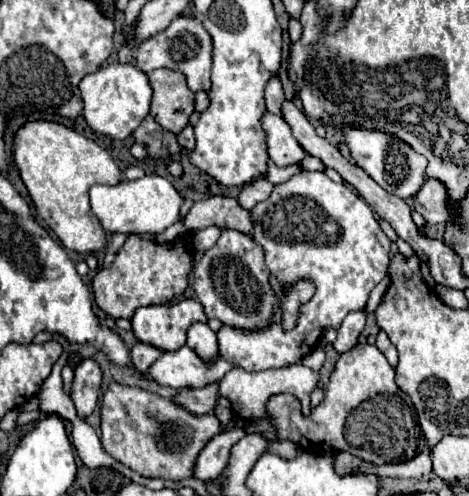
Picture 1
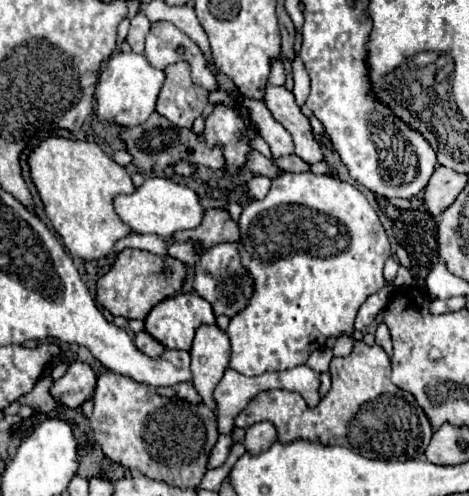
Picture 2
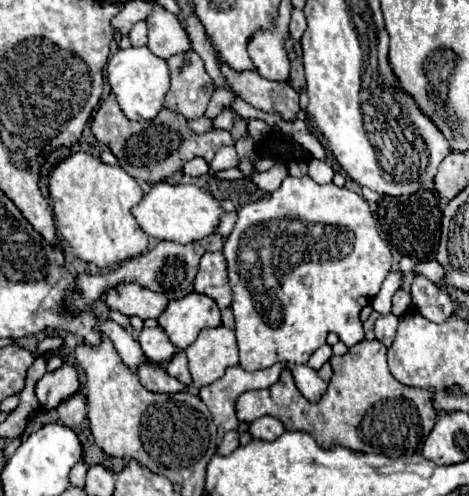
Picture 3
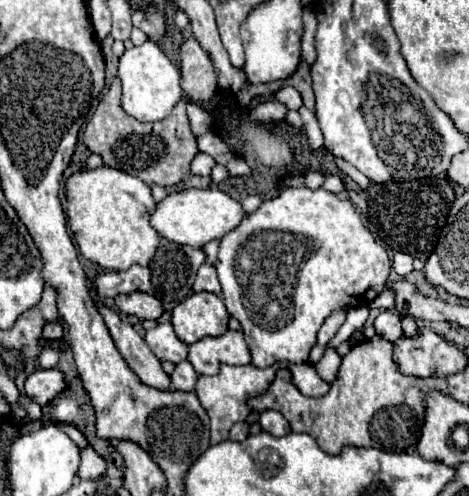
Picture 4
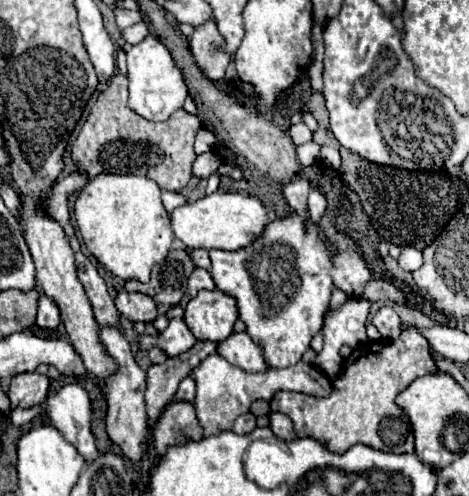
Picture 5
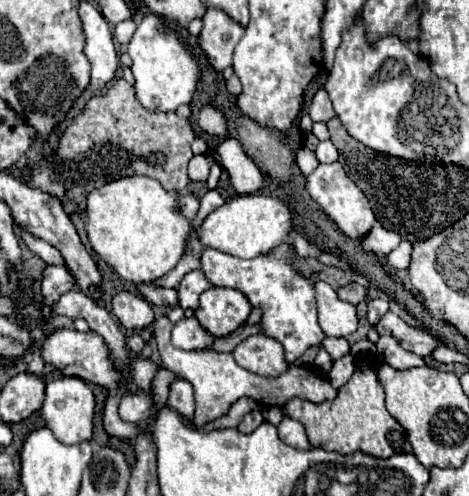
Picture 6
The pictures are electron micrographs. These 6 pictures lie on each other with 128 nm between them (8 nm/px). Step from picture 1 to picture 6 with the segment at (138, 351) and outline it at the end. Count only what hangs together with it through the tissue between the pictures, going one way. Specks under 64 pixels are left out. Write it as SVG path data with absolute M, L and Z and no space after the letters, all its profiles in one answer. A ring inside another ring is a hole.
M184 318L174 324L172 344L182 350L202 350L214 344L214 336L196 318ZM130 334L130 336L126 336L126 348L128 348L128 352L140 354L142 348L144 348L144 344L146 344L146 342L142 340L140 334Z

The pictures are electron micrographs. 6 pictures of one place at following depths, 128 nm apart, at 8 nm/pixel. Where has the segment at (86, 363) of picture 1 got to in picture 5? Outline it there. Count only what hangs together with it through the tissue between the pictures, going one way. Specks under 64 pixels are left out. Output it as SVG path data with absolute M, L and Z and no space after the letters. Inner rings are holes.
M36 372L16 374L8 388L10 410L16 406L32 408L36 404L42 404L48 396L48 386L50 386L50 380L44 374L36 374Z

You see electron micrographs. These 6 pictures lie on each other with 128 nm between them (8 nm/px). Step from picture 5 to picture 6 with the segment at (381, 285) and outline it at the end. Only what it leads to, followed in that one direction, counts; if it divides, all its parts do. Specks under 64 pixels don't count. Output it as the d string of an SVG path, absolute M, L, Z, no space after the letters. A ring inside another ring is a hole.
M346 284L346 286L342 286L342 288L338 288L336 290L336 294L338 294L338 298L340 300L344 300L344 302L350 302L350 304L358 304L360 300L364 300L366 298L366 288L362 288L360 284Z

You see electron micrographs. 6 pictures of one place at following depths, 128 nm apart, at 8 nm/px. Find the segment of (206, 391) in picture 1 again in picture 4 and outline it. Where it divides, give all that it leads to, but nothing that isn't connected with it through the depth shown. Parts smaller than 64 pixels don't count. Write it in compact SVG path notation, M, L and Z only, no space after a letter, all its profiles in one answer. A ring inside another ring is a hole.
M90 284L90 296L92 296L98 312L102 314L116 348L120 350L122 358L132 368L132 372L140 378L140 382L146 386L158 388L158 390L168 390L170 376L162 370L160 360L152 354L148 344L144 344L144 340L136 334L136 330L126 320L122 320L116 310L112 310L108 306L98 306L96 290L92 284Z

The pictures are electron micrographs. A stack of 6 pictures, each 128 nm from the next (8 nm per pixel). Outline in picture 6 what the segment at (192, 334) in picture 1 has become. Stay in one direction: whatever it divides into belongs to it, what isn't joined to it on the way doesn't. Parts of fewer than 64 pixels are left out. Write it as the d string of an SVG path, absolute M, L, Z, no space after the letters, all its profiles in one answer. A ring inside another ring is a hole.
M256 334L246 338L236 346L232 354L242 368L266 378L280 376L290 368L290 364L284 360L282 344L266 334Z

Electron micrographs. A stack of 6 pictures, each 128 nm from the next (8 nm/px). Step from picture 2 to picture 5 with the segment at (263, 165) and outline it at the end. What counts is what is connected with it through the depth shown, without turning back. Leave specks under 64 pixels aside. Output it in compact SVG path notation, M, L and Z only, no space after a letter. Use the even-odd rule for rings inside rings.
M200 130L196 134L196 144L194 144L194 152L196 154L204 154L204 152L210 152L214 146L214 134L208 132L208 130Z

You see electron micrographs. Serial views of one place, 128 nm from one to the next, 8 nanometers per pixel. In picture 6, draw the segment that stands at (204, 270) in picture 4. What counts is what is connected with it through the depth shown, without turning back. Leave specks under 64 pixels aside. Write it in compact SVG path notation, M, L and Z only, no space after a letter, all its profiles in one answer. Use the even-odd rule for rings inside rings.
M200 270L188 272L188 274L182 278L180 286L178 286L178 298L180 298L178 304L180 304L184 310L196 308L198 296L200 296L204 290L208 290L210 286L212 286L212 284L206 280L206 276L204 276Z

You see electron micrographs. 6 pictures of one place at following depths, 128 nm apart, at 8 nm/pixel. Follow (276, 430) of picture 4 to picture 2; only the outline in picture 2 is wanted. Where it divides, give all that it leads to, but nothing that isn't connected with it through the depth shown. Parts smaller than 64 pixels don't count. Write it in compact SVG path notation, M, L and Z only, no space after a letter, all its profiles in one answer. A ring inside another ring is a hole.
M258 422L246 430L246 450L252 454L260 454L268 450L276 440L276 428L272 422Z

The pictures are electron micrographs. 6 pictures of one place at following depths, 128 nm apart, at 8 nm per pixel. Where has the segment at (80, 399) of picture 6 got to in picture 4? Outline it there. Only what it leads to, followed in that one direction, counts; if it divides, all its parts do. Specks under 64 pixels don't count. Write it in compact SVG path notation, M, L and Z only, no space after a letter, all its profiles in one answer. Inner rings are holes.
M86 444L80 450L80 458L82 458L82 464L80 464L80 470L78 470L80 478L98 478L98 476L106 474L104 458L98 456L90 444Z

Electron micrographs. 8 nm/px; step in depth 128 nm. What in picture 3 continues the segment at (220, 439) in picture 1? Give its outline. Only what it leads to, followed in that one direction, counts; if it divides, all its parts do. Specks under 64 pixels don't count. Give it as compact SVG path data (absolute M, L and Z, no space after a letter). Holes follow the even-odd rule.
M232 430L232 432L228 432L228 434L224 436L224 440L222 440L222 444L218 446L218 454L226 456L226 454L234 452L234 450L238 448L238 444L240 444L238 440L240 440L240 434L238 434L238 430Z

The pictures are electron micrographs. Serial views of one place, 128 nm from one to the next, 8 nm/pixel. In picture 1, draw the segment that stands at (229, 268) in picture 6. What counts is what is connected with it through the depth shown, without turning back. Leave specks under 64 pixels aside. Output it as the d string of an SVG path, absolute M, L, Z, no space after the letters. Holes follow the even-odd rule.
M298 172L288 182L276 184L270 198L264 202L258 202L250 210L250 214L252 214L252 234L250 236L264 250L264 262L270 272L270 286L276 292L276 296L282 298L286 294L286 290L292 288L292 284L296 284L300 280L310 280L316 288L312 300L308 300L300 306L300 316L296 320L296 328L292 328L292 330L282 328L282 318L280 318L282 310L280 308L274 312L272 324L268 324L268 328L246 330L246 328L222 326L218 330L220 356L236 368L242 368L246 372L258 372L258 370L268 370L268 368L284 368L284 366L300 362L306 354L316 350L316 344L320 342L322 332L326 328L338 330L348 312L364 310L372 288L388 272L390 240L382 232L372 208L364 202L364 198L360 198L352 186L332 182L324 172ZM320 212L326 214L328 218L332 218L336 224L320 224Z

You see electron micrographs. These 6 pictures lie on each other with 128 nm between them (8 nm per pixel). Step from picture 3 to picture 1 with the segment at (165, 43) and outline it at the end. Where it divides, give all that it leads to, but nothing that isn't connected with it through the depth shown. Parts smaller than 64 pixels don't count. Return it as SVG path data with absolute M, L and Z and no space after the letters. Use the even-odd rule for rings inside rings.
M176 16L166 30L144 40L136 50L136 64L144 70L170 68L186 74L188 88L194 92L210 88L210 70L212 70L212 38L204 26L192 16Z

